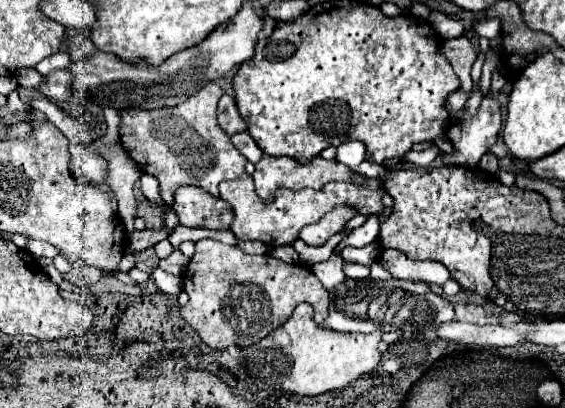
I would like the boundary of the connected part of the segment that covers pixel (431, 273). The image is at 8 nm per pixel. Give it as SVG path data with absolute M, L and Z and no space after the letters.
M386 249L378 263L392 273L392 277L396 279L408 279L408 281L424 281L428 285L436 283L442 285L450 273L448 269L438 263L438 261L418 261L418 259L408 259L404 253L396 251L396 249Z

